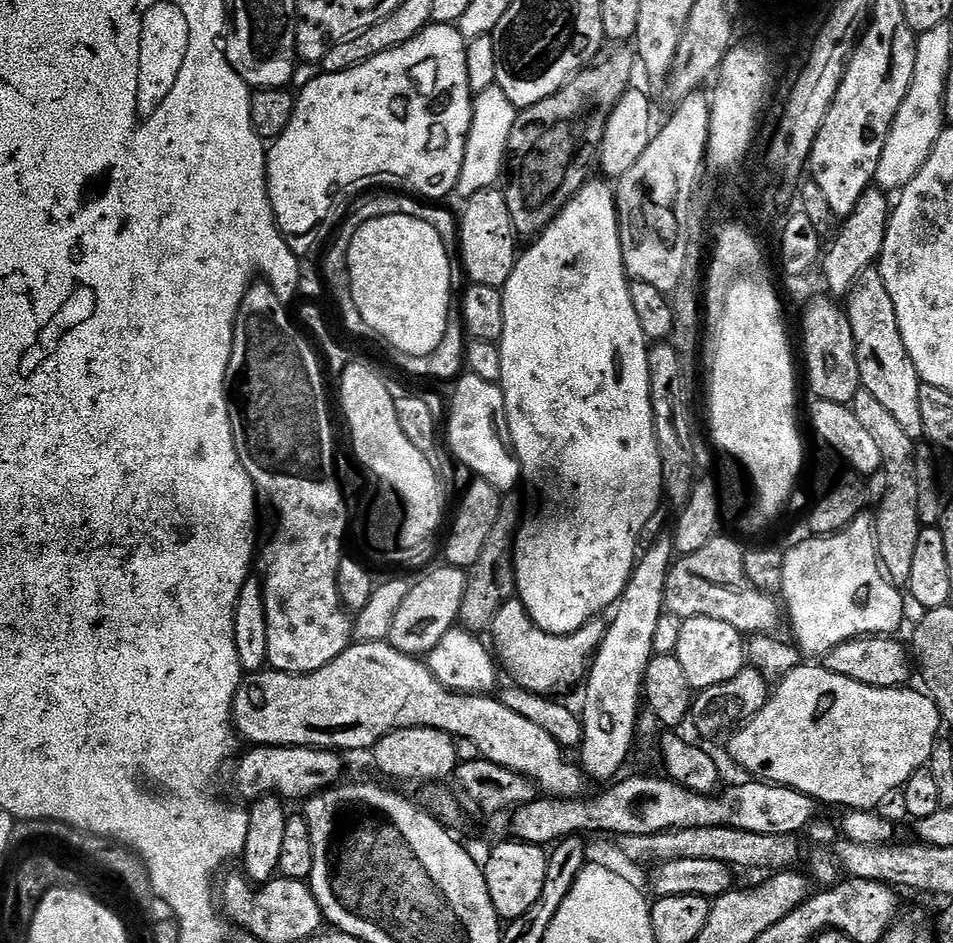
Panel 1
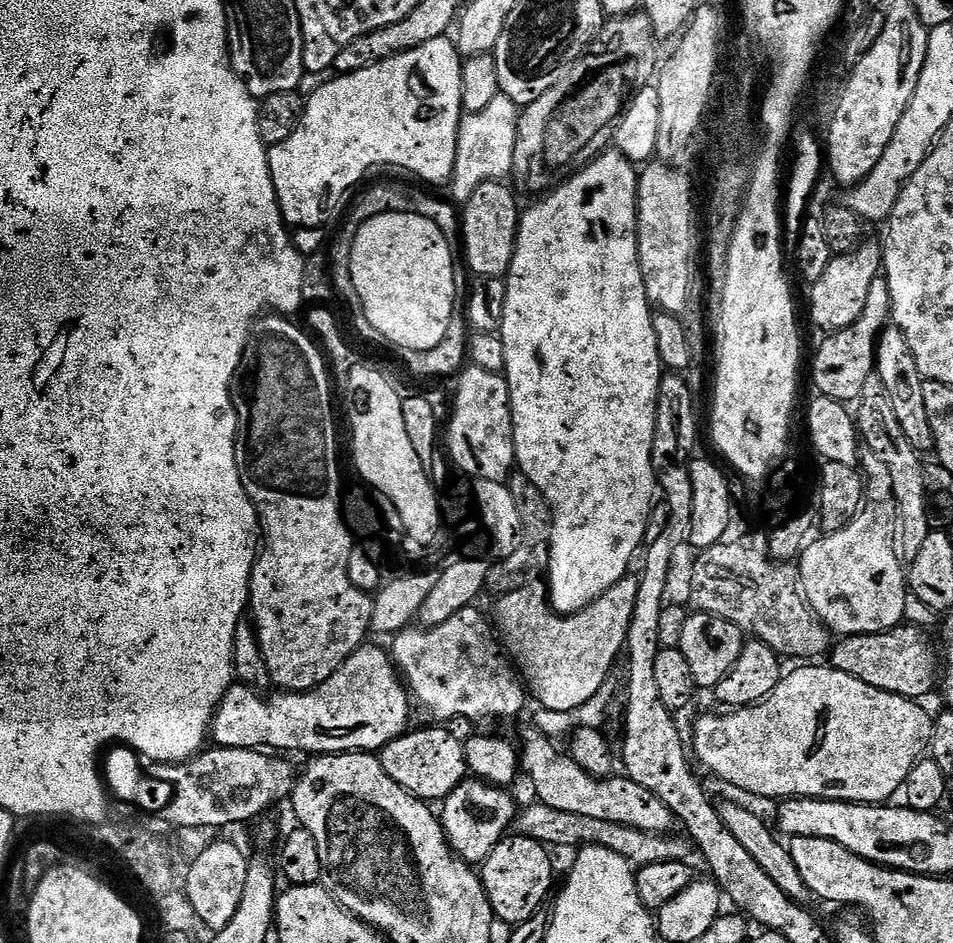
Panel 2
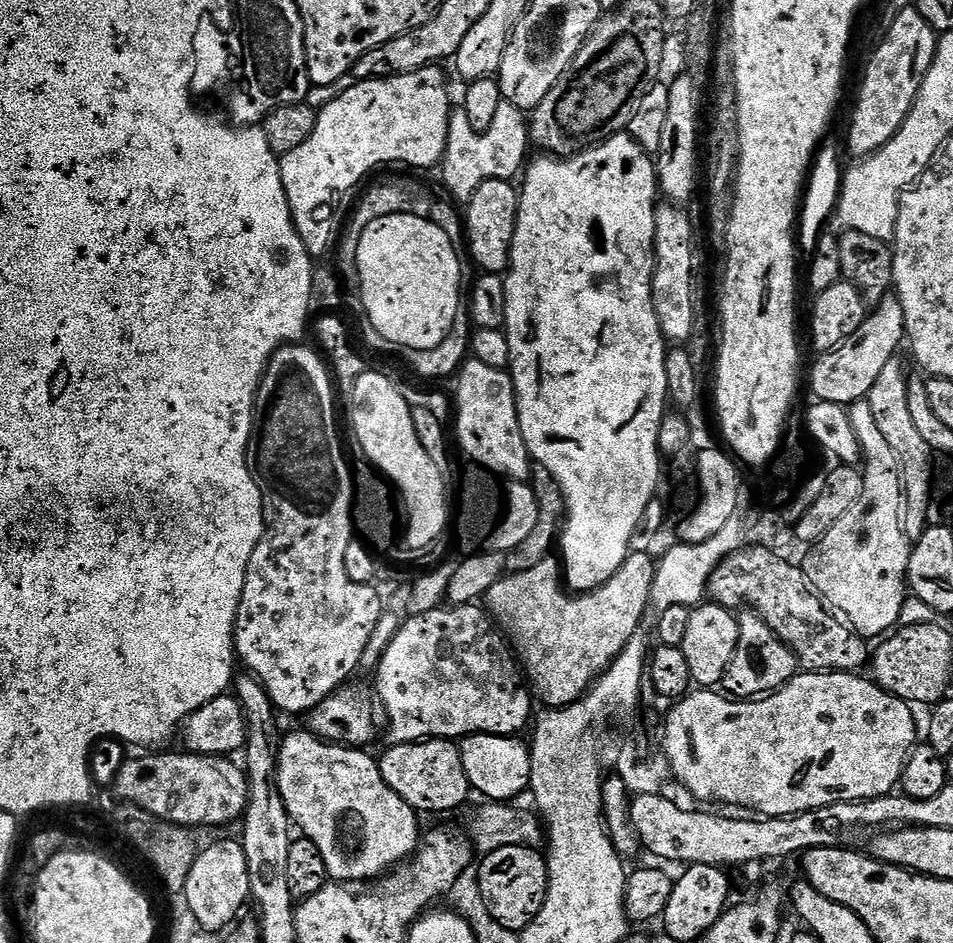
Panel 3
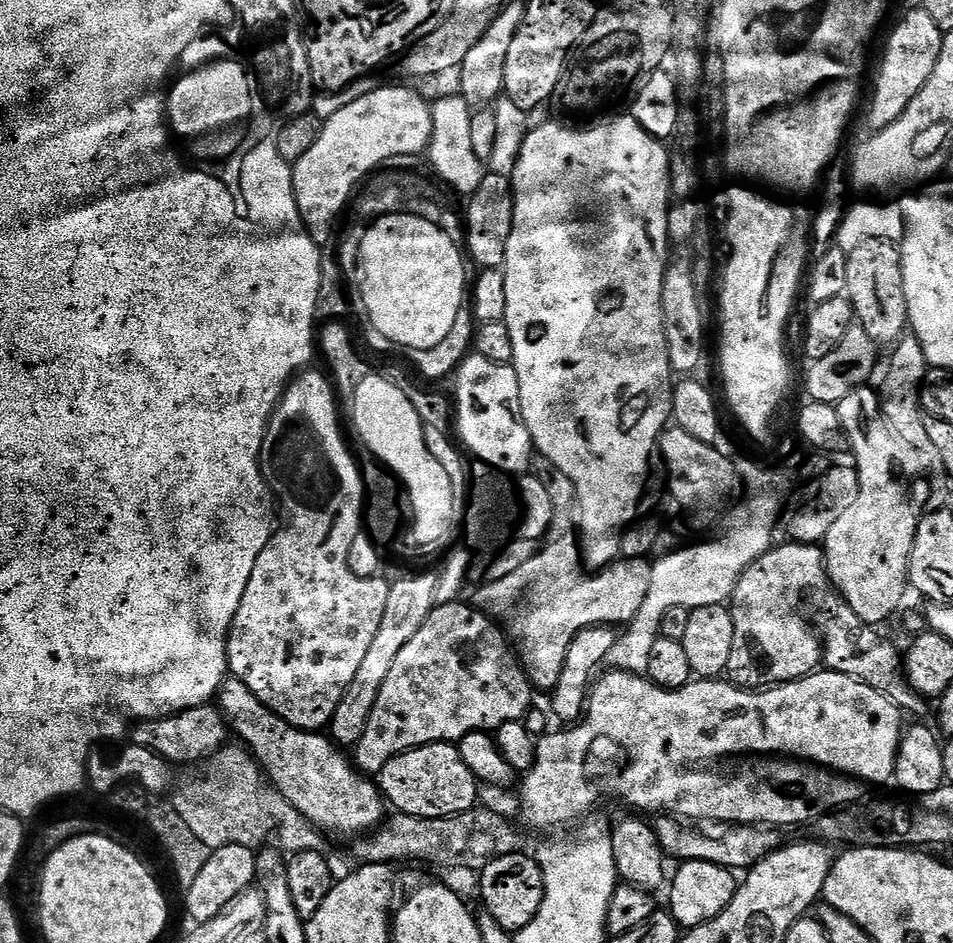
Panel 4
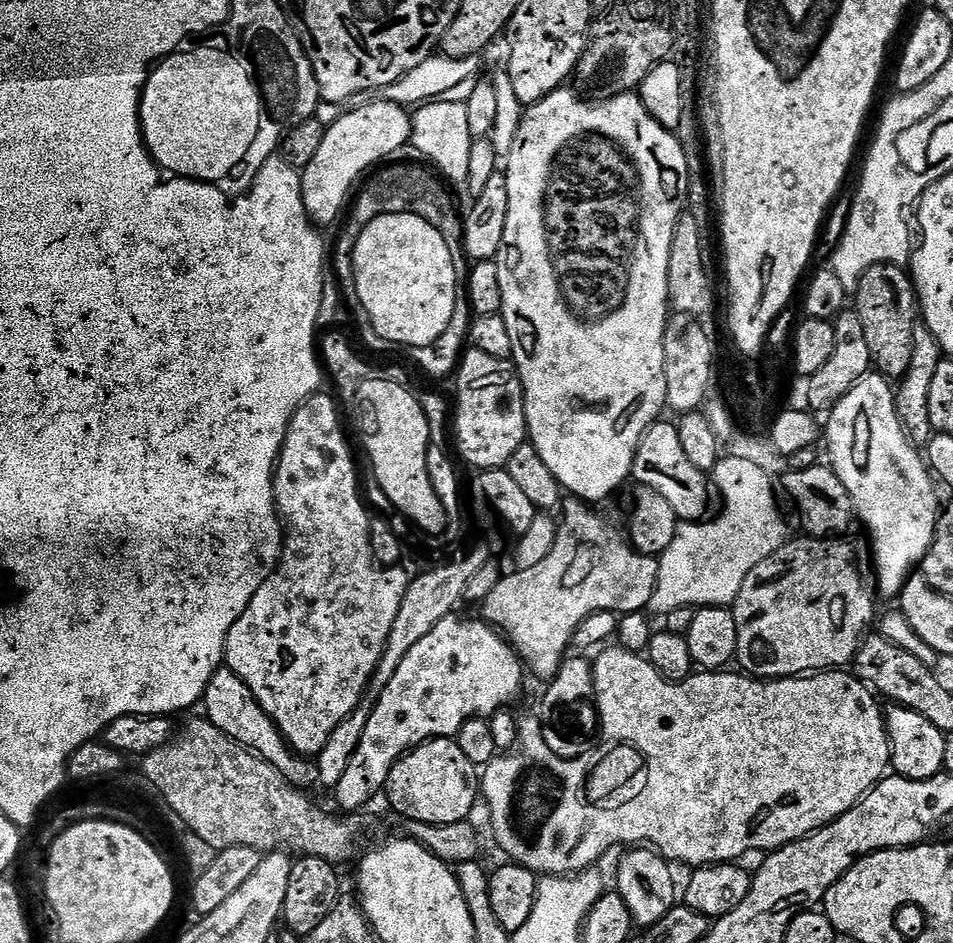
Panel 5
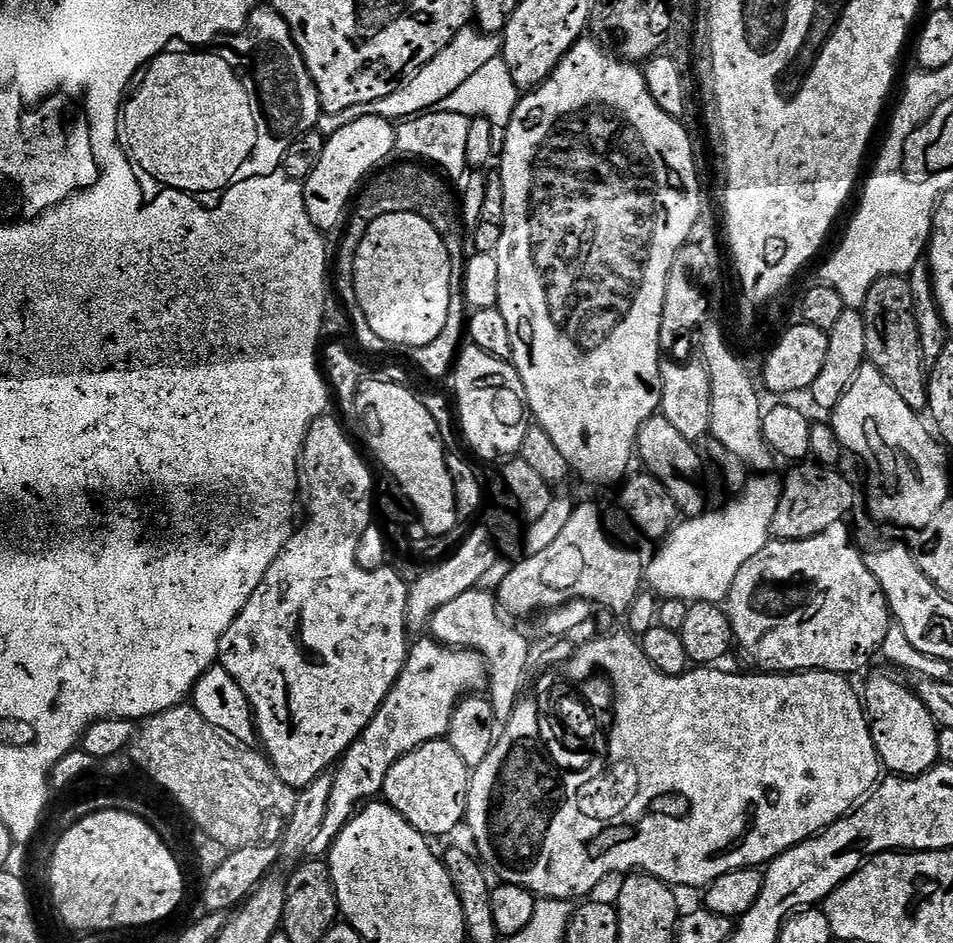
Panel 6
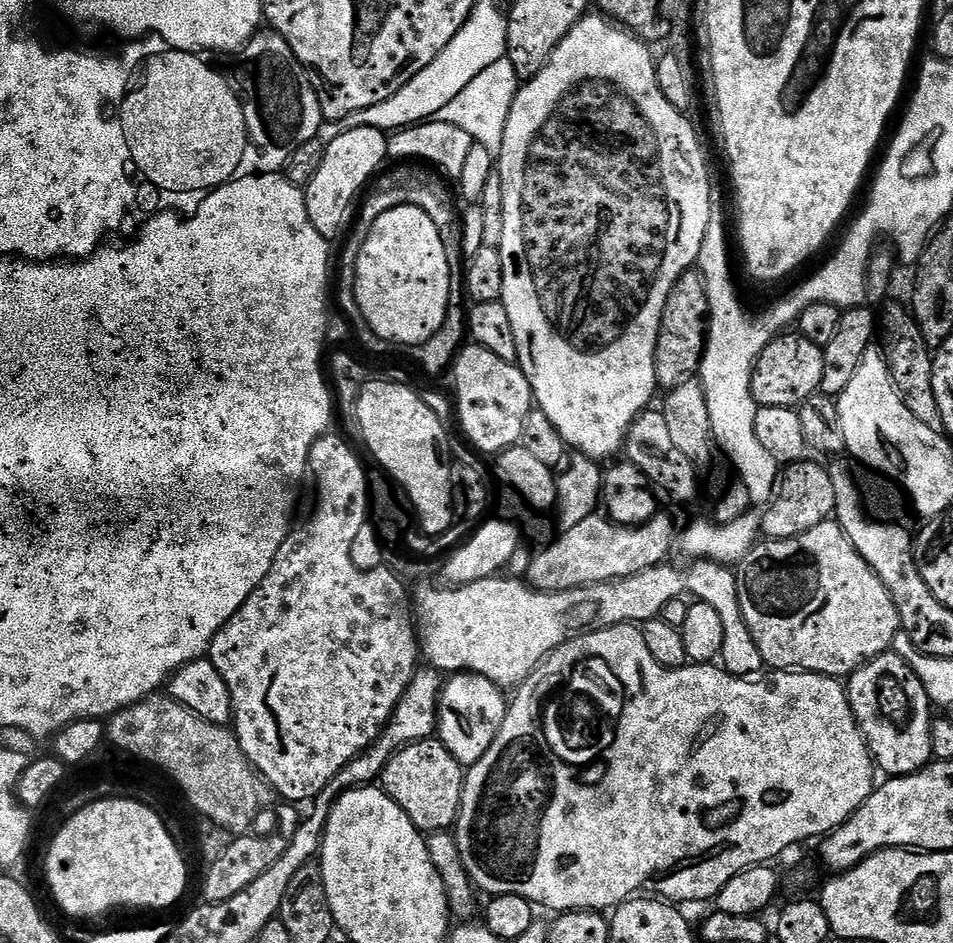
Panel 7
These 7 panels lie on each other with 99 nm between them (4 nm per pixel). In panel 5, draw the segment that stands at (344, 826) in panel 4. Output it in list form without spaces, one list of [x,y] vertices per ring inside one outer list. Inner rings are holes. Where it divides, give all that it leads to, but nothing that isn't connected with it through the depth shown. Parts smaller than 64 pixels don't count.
[[[221,666],[216,669],[204,691],[203,708],[203,715],[210,723],[238,741],[243,748],[256,753],[266,763],[273,764],[291,784],[305,786],[304,784],[314,780],[313,765],[305,757],[288,747],[288,741],[284,739],[284,735],[277,730],[276,724],[262,710],[254,694],[241,682],[238,674],[232,672],[231,668]]]

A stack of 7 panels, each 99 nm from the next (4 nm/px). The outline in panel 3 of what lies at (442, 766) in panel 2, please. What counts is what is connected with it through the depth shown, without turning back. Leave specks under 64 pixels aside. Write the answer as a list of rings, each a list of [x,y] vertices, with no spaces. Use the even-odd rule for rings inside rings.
[[[433,738],[419,740],[417,744],[394,744],[387,750],[389,752],[378,760],[382,778],[390,790],[394,790],[394,794],[417,813],[452,812],[467,802],[470,785],[462,766],[460,749],[451,739]]]

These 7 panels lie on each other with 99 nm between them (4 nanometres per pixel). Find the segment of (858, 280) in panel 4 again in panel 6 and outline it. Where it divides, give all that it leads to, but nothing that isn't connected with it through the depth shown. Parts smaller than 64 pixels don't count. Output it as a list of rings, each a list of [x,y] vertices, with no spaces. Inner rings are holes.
[[[884,276],[870,288],[862,309],[866,322],[867,363],[876,367],[898,392],[902,402],[917,414],[928,406],[928,376],[918,334],[916,304],[911,283],[900,276]]]

